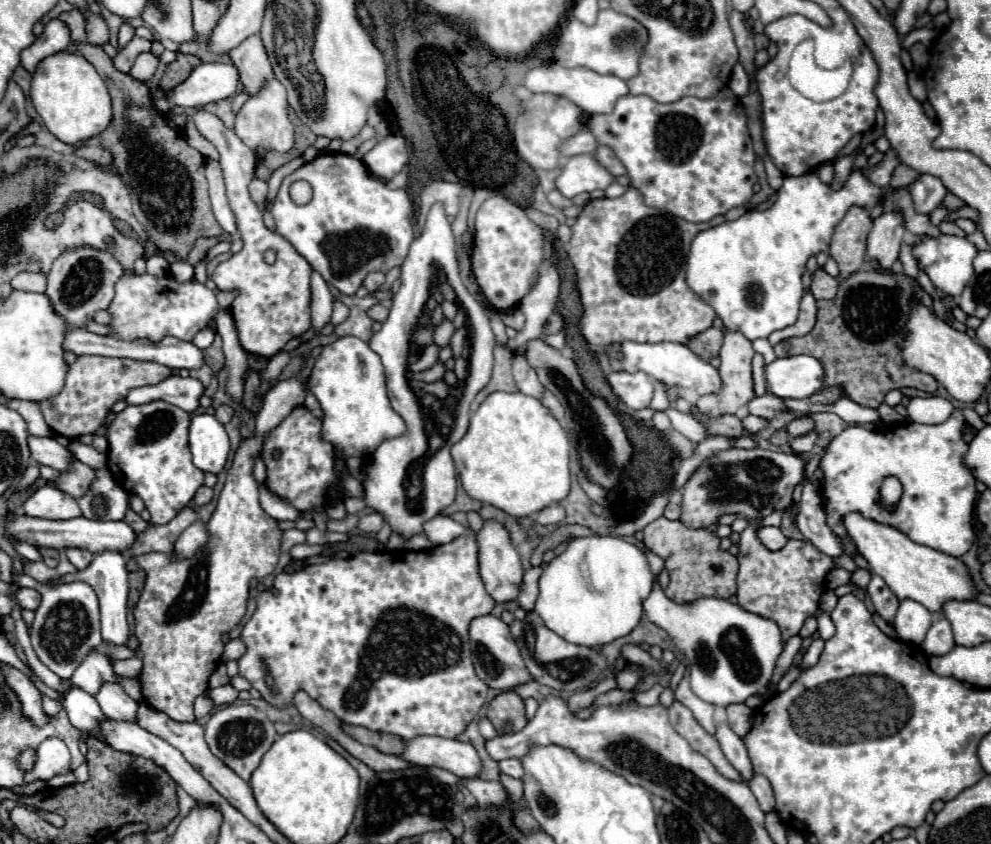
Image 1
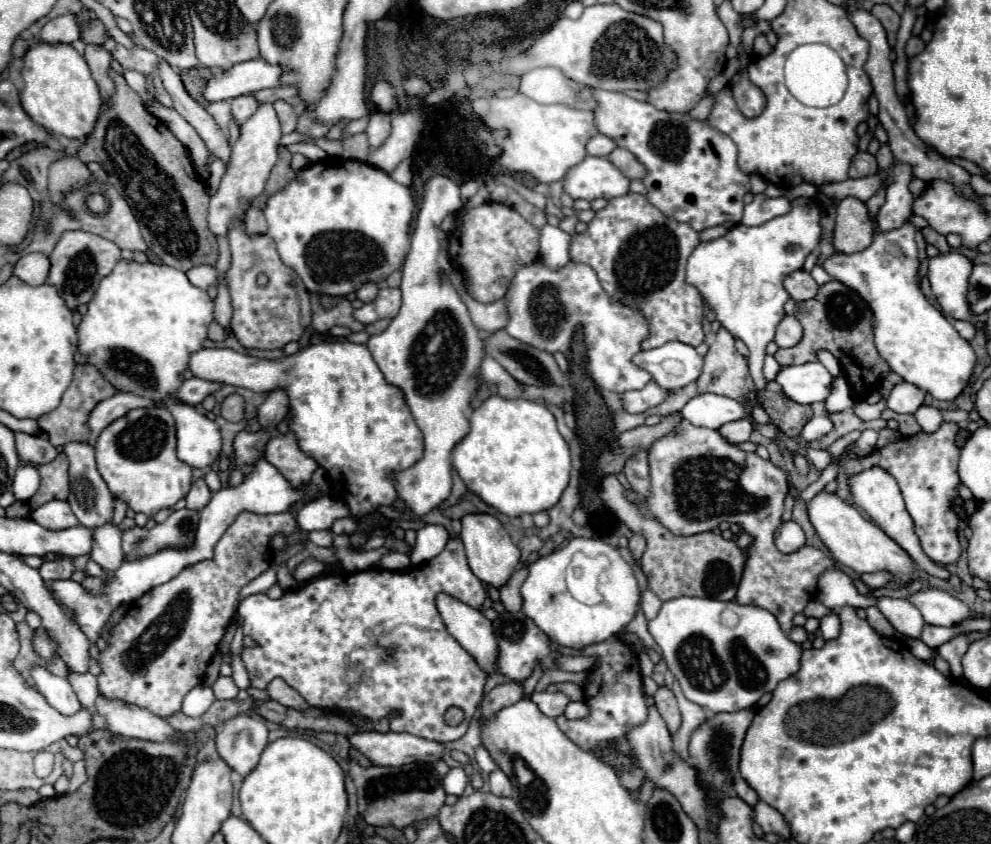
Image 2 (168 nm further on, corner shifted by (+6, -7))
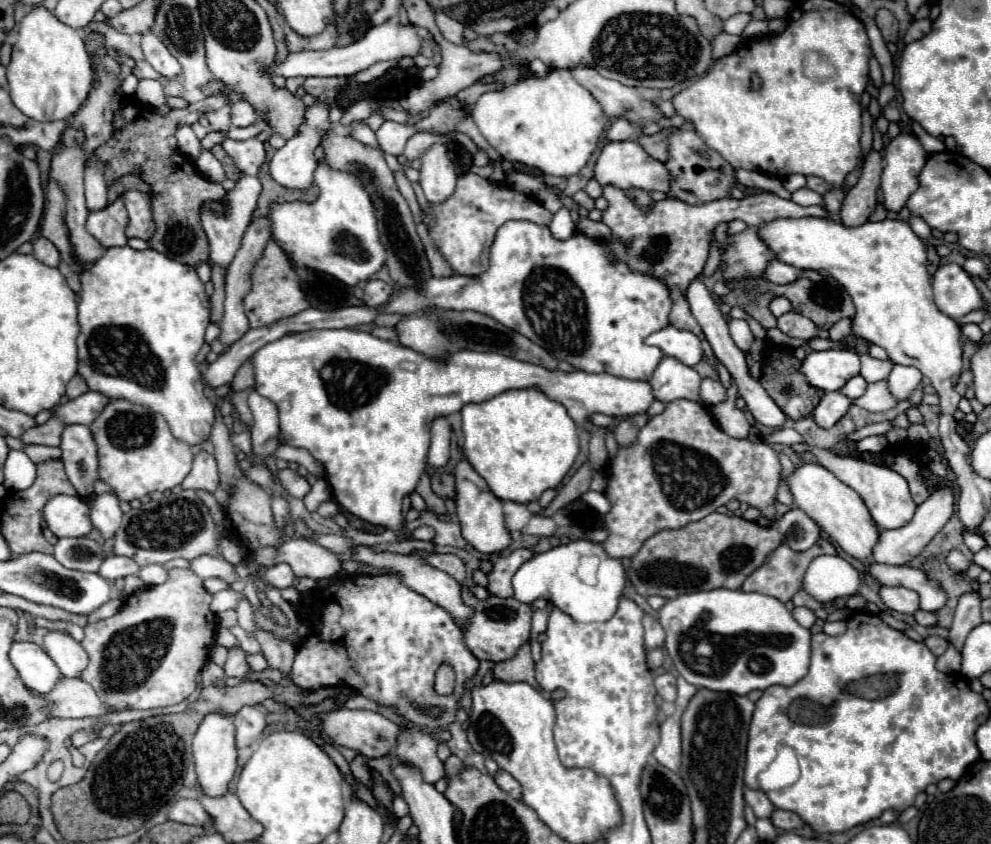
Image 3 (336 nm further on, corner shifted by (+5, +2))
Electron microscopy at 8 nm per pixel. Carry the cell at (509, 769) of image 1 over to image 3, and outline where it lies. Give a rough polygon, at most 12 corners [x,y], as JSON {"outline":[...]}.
{"outline":[[499,770],[495,774],[495,784],[511,794],[521,798],[519,782],[509,776],[509,772]]}

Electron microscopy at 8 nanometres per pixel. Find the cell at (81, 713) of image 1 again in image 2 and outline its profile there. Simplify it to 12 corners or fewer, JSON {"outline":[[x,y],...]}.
{"outline":[[42,665],[30,675],[38,693],[56,711],[72,715],[82,707],[64,677]]}

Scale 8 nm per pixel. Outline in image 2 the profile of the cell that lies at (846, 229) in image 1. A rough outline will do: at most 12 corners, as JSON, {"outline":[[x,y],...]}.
{"outline":[[856,197],[838,203],[834,249],[872,243],[874,223]]}

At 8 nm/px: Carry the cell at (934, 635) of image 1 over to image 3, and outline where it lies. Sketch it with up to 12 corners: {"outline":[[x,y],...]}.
{"outline":[[925,610],[915,612],[915,622],[921,626],[937,626],[939,618]]}

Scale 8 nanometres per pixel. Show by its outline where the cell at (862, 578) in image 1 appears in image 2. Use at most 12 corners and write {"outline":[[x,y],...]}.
{"outline":[[888,571],[860,577],[870,589],[884,587],[892,575]]}

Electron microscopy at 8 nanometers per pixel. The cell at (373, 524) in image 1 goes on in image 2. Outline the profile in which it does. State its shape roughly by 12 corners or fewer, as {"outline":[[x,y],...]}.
{"outline":[[342,517],[332,523],[330,531],[350,535],[356,531],[352,517]]}

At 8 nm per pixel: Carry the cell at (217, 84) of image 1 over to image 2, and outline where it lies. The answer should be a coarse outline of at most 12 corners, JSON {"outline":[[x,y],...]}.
{"outline":[[264,59],[216,71],[204,89],[214,103],[282,87],[280,65]]}

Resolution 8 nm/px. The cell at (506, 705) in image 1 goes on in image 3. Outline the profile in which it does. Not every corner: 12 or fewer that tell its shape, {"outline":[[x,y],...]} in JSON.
{"outline":[[529,644],[495,664],[493,678],[537,688]]}

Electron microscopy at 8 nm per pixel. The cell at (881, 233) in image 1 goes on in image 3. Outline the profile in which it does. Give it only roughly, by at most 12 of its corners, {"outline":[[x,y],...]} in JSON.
{"outline":[[899,134],[885,148],[883,204],[905,208],[927,152]]}

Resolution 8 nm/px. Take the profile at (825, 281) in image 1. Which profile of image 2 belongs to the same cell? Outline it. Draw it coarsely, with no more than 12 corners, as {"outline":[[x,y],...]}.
{"outline":[[798,269],[784,277],[784,287],[794,301],[816,297],[812,275]]}

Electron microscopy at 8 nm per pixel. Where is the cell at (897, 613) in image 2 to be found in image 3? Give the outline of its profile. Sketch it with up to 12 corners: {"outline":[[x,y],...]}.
{"outline":[[881,588],[889,610],[915,614],[919,596],[907,588]]}

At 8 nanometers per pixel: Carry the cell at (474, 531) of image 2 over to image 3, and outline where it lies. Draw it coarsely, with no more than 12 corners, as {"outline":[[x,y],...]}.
{"outline":[[461,460],[457,516],[481,554],[511,546],[503,502]]}

